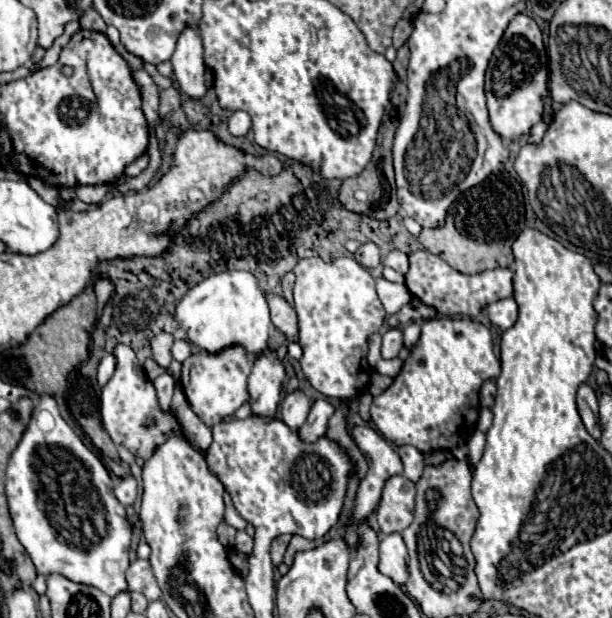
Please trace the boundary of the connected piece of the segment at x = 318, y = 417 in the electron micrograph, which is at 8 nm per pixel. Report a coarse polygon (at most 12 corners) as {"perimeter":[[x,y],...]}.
{"perimeter":[[328,401],[312,405],[306,423],[298,431],[304,443],[324,437],[334,413]]}

